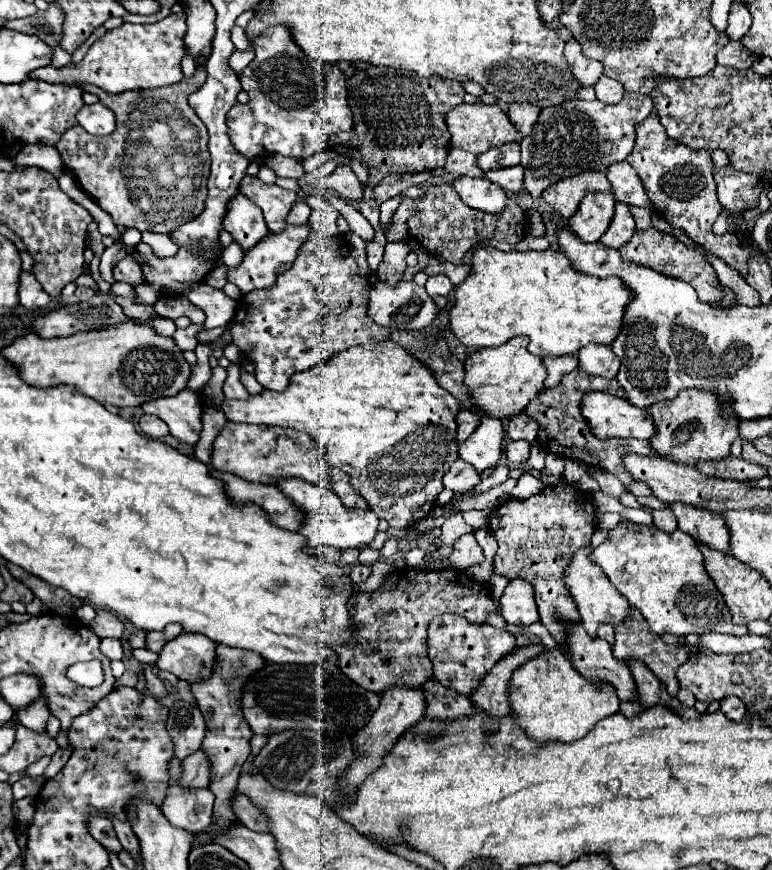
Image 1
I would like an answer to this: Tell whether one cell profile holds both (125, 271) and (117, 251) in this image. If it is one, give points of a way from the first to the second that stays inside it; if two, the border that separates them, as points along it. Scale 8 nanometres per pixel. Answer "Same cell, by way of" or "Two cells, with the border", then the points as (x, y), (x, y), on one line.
Two cells, with the border (117, 281), (114, 278), (113, 269), (115, 268), (115, 265), (117, 265), (119, 261), (125, 259), (125, 257)

